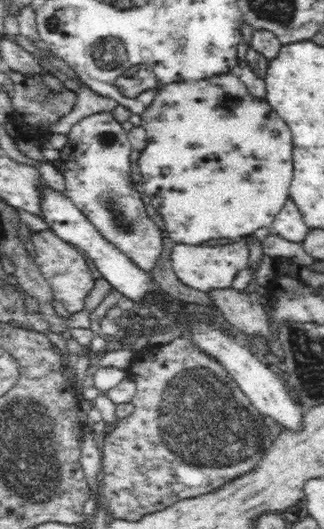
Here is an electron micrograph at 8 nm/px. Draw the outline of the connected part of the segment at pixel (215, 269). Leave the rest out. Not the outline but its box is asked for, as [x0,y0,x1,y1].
[171,237,249,294]

